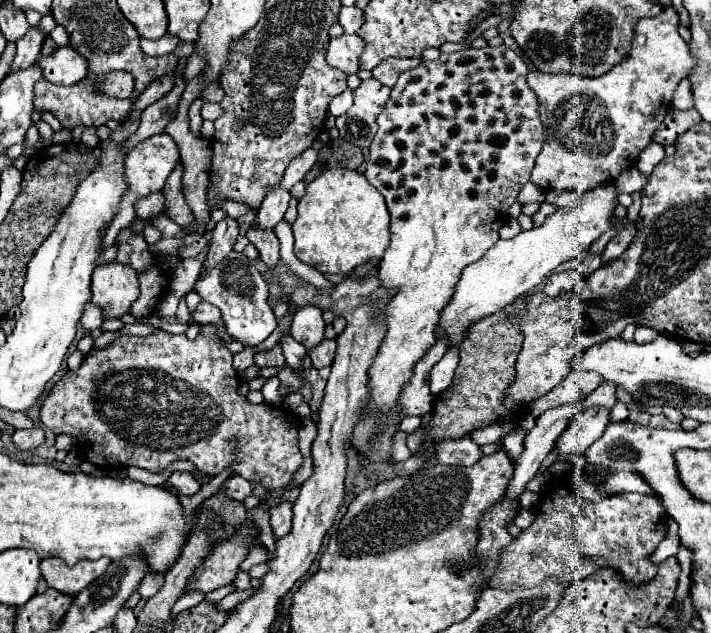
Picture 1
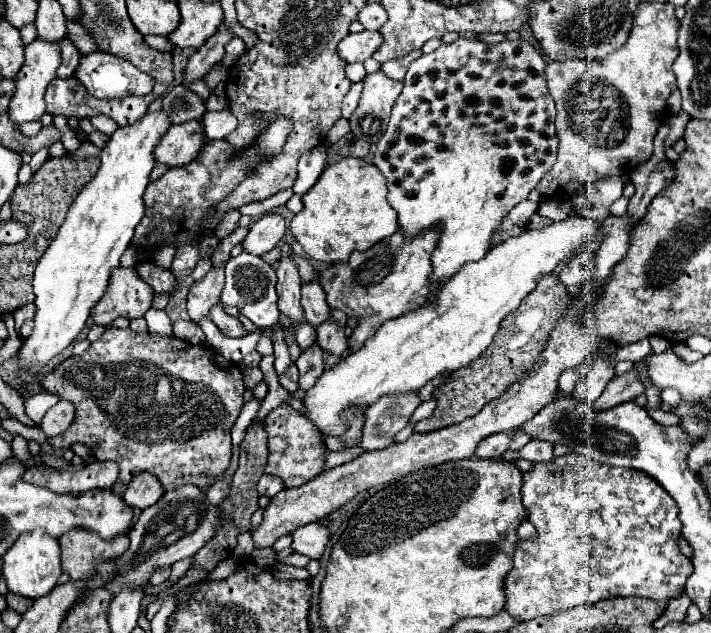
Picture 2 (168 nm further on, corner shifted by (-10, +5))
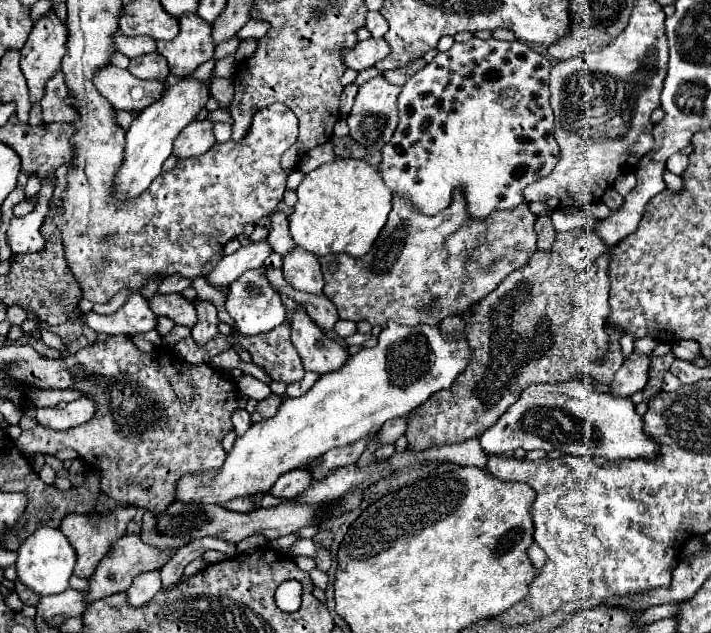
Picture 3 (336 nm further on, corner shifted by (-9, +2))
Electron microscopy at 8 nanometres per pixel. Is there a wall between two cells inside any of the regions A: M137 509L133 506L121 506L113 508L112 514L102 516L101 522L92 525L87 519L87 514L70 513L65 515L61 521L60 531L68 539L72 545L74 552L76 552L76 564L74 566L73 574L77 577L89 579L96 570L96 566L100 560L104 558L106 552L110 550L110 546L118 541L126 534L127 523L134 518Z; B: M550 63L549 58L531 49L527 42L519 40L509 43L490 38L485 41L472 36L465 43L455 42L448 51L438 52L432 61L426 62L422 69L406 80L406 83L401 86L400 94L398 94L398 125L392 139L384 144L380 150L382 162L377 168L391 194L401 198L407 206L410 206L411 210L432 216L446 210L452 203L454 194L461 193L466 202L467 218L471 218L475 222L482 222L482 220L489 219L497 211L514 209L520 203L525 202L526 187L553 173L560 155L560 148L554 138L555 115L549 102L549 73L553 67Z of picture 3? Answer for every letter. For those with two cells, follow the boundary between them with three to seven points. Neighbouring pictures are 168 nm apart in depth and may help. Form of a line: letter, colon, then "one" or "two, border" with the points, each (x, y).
A: one
B: one

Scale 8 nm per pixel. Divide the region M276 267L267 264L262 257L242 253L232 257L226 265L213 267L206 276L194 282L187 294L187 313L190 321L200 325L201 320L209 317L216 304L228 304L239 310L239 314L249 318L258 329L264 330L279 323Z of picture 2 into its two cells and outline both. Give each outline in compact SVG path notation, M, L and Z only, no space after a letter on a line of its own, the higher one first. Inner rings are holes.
M249 253L232 257L224 267L225 284L221 292L220 303L237 308L239 314L249 318L260 330L277 325L280 312L276 293L278 280L276 267L264 262L262 257Z
M213 267L206 276L194 282L187 294L187 313L190 321L200 325L201 320L209 317L216 304L220 304L221 292L225 284L225 267Z

